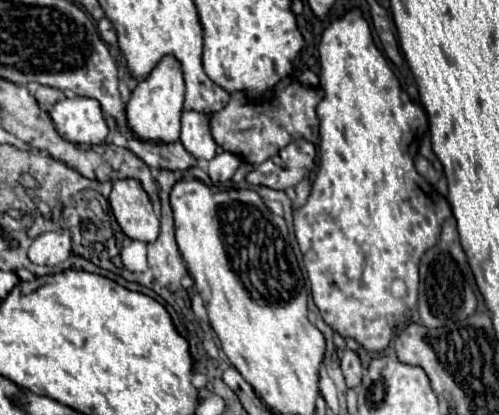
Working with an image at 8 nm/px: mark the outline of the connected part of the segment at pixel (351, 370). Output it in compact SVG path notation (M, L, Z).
M346 349L346 351L342 353L340 363L342 363L344 377L346 377L346 385L348 385L350 389L356 389L356 387L360 385L360 381L362 381L362 365L360 365L358 355L356 355L354 351Z

